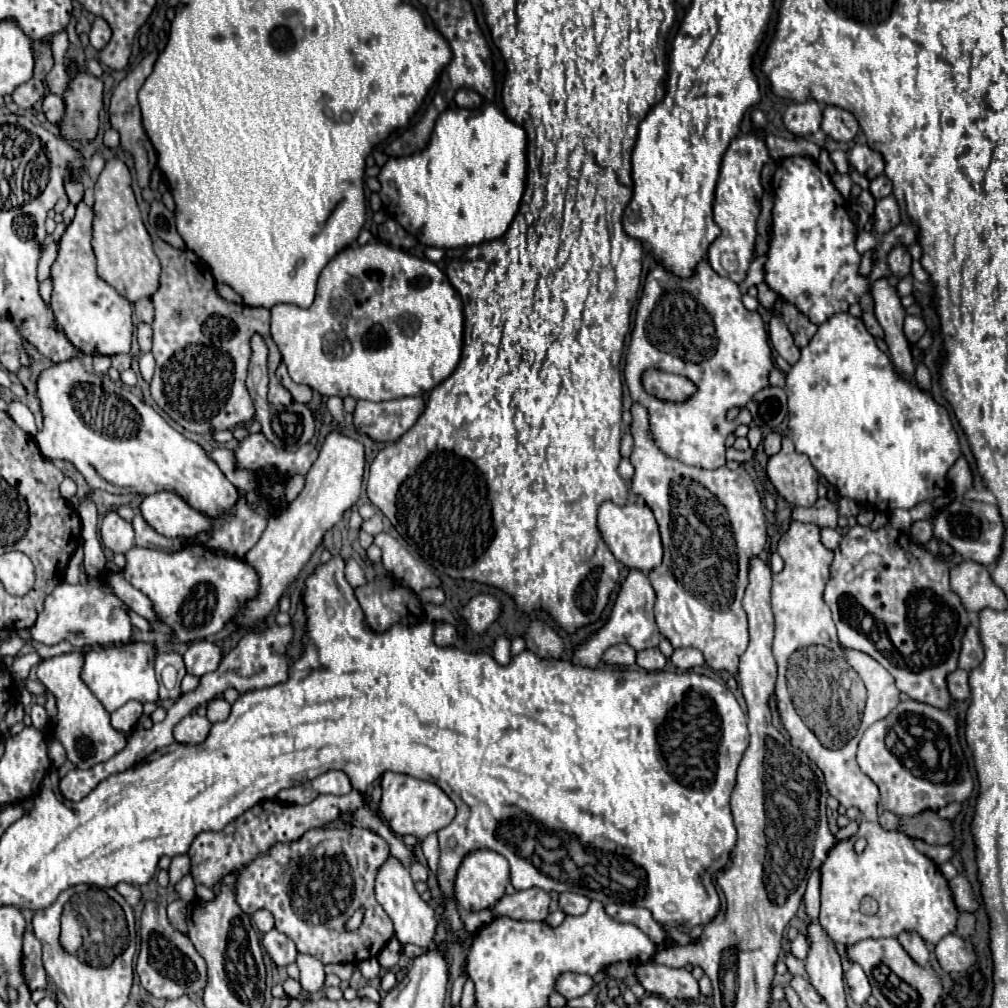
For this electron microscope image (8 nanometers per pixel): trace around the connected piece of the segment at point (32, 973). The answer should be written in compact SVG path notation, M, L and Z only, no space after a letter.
M31 931L23 937L23 973L31 991L47 989L45 969L41 963L41 943Z

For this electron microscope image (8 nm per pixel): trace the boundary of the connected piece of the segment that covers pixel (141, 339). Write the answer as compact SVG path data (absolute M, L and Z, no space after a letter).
M139 323L139 327L137 327L137 343L139 343L139 355L151 351L151 325Z

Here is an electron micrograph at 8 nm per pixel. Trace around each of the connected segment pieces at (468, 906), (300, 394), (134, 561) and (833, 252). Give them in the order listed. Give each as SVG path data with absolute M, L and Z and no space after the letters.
M479 849L475 853L469 853L459 871L457 871L457 879L455 879L455 899L461 905L461 909L465 911L481 911L481 909L489 909L493 907L503 895L505 895L505 887L509 883L509 863L503 855L489 851L489 849Z
M285 363L279 365L279 369L277 369L277 377L279 377L281 385L293 395L293 399L295 399L297 403L309 403L309 401L311 401L311 387L295 383L295 381L289 377L289 373L287 373Z
M191 545L175 553L131 547L125 557L127 581L151 599L155 615L169 625L173 643L191 643L219 633L239 605L255 597L259 587L257 573L243 559L217 555L203 545Z
M787 157L779 163L773 179L775 207L773 207L773 235L769 243L767 263L765 263L765 283L779 293L781 299L797 305L801 313L807 313L811 323L821 325L831 317L831 313L847 311L851 303L857 303L869 291L869 277L861 277L859 263L861 255L855 251L855 225L849 219L847 201L833 187L827 173L823 173L817 163L809 157Z

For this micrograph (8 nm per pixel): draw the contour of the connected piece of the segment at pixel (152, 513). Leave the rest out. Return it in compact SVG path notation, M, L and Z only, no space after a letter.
M169 491L147 495L139 505L139 513L165 537L193 537L215 525L213 519L195 511L179 495Z

